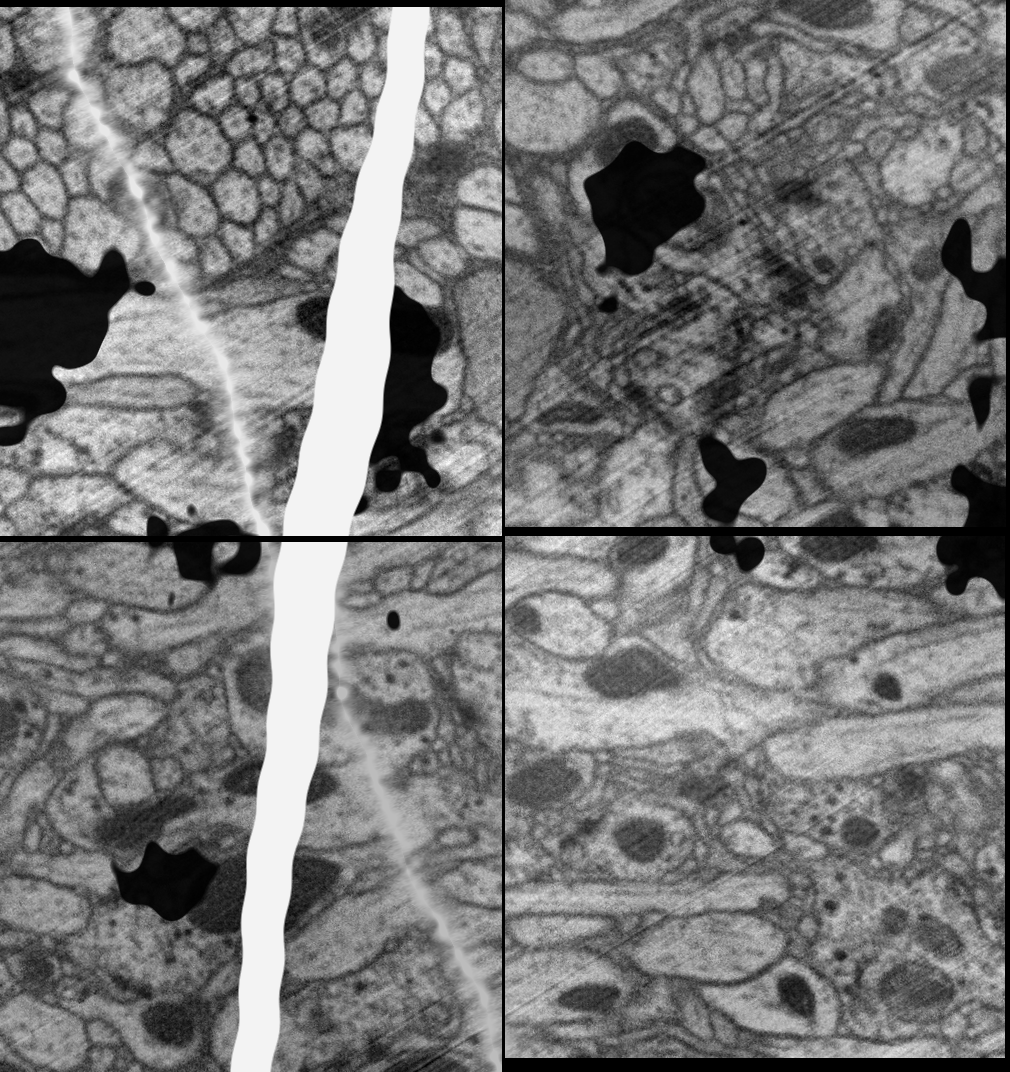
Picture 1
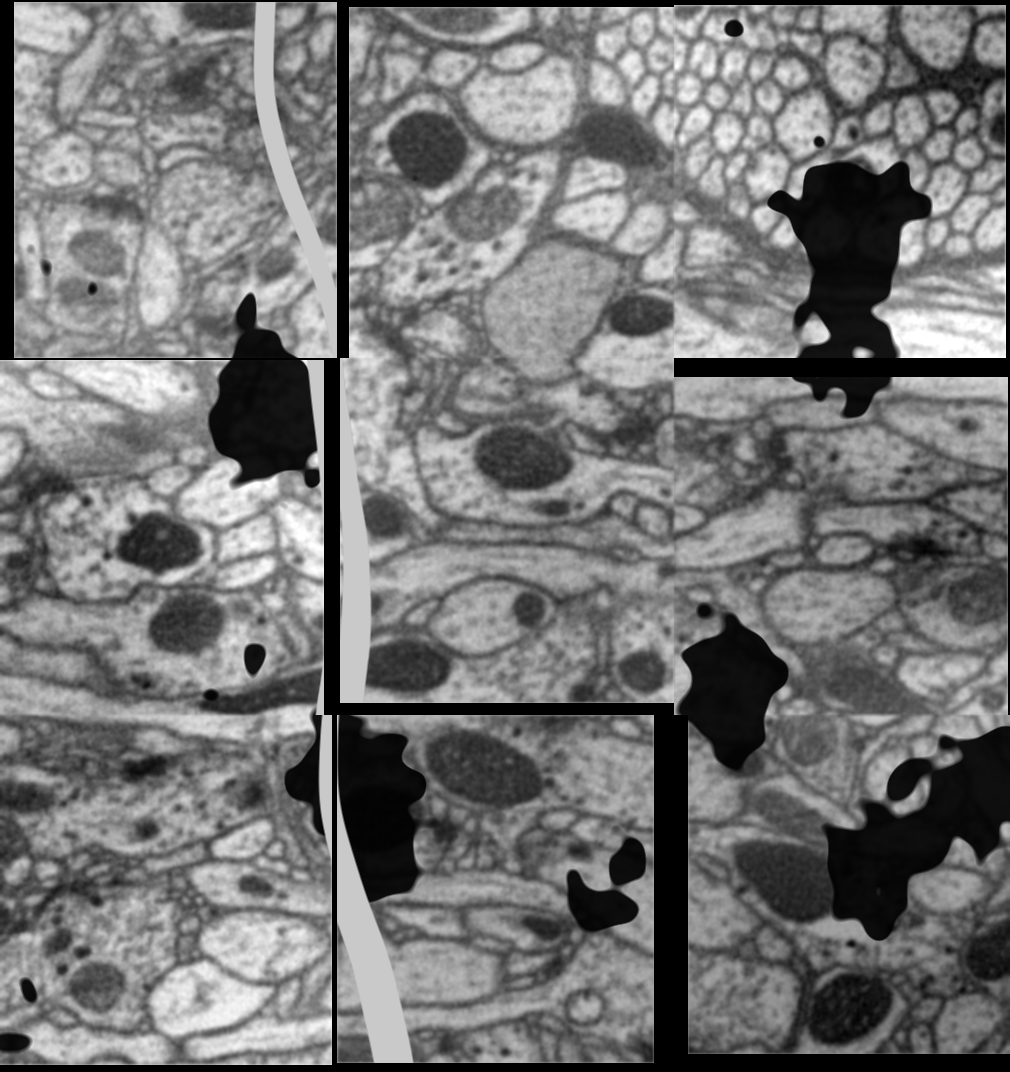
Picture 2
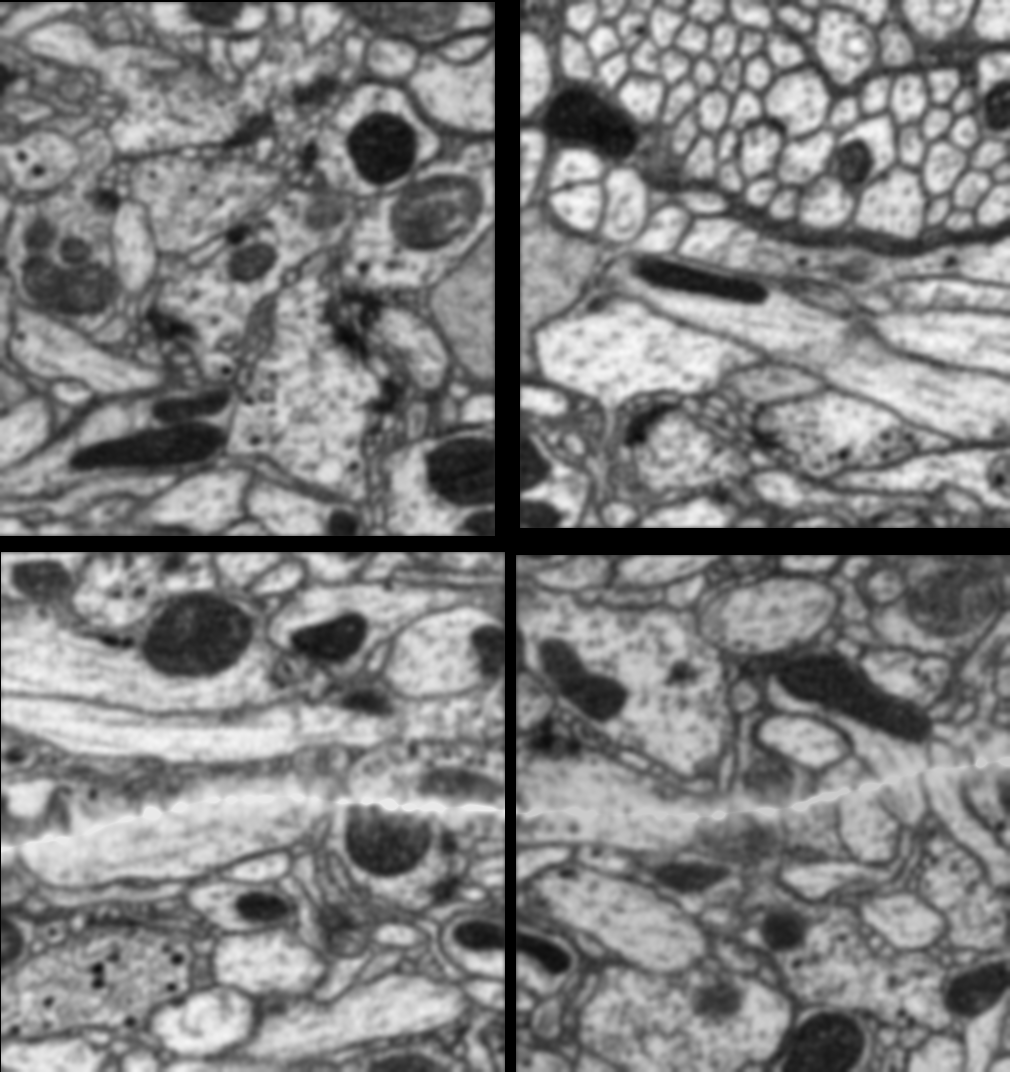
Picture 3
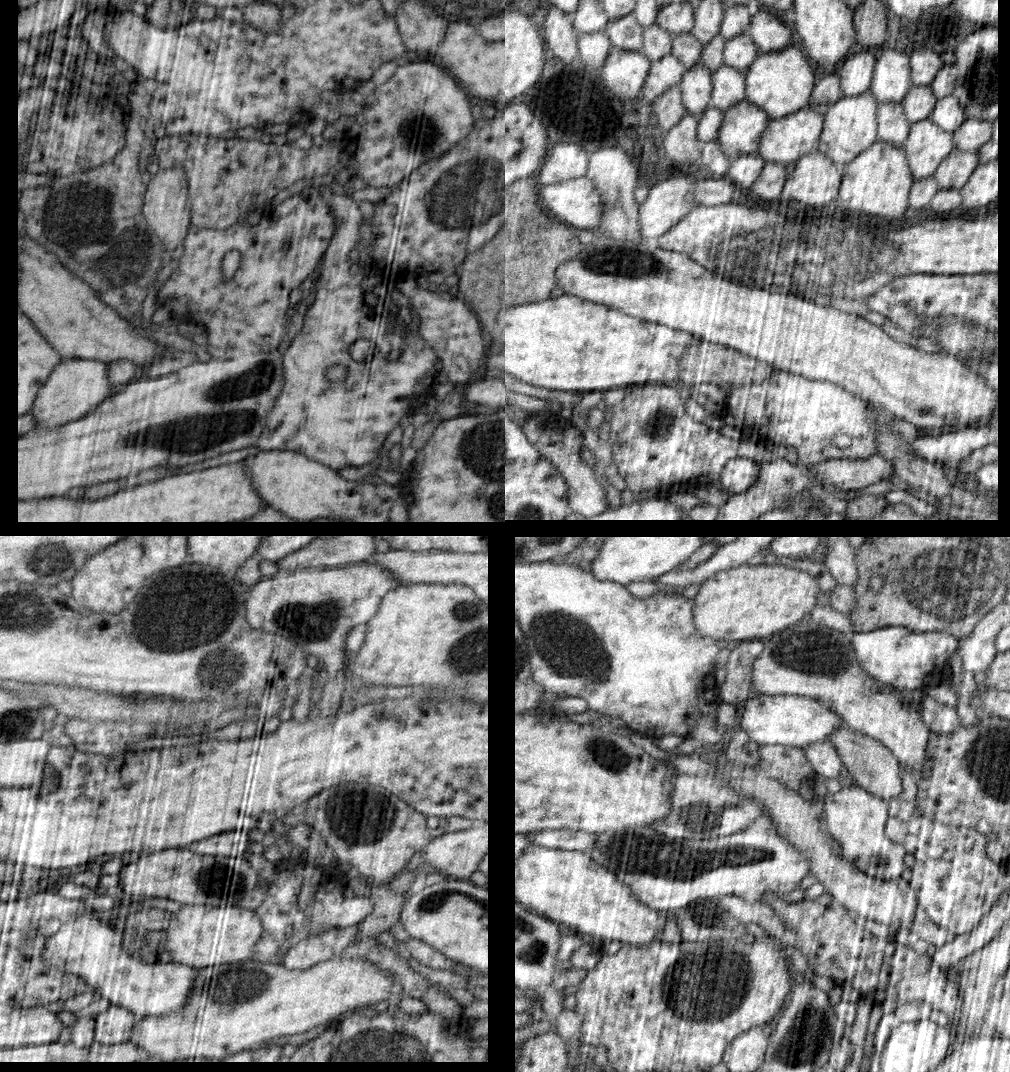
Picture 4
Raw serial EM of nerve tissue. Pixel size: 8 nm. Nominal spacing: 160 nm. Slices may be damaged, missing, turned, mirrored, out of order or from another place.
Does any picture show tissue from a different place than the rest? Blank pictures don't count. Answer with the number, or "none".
none

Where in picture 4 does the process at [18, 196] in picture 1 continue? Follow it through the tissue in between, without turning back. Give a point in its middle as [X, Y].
[953, 171]

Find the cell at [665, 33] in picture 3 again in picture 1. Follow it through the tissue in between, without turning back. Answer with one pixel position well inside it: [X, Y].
[342, 77]

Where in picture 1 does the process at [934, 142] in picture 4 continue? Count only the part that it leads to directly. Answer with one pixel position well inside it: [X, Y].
[43, 184]

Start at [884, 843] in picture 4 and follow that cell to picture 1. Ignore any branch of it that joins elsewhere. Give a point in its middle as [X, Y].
[126, 776]

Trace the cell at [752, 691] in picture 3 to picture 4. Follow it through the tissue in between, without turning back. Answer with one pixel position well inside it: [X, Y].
[736, 688]

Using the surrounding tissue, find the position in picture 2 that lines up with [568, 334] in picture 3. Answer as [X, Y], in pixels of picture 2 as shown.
[594, 347]

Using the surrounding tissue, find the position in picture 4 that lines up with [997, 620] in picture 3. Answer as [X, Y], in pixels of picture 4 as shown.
[1005, 602]

